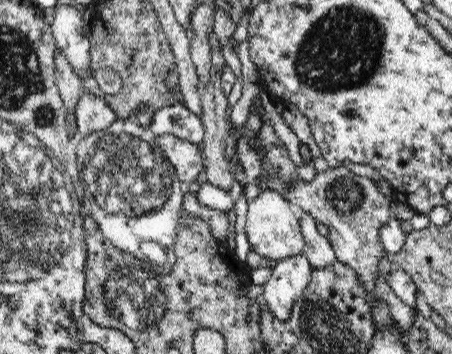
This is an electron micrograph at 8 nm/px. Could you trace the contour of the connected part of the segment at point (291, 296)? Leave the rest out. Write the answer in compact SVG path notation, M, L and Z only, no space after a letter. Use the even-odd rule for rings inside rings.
M304 254L283 259L272 268L271 276L262 285L262 295L270 313L280 322L286 321L311 278L312 266Z

